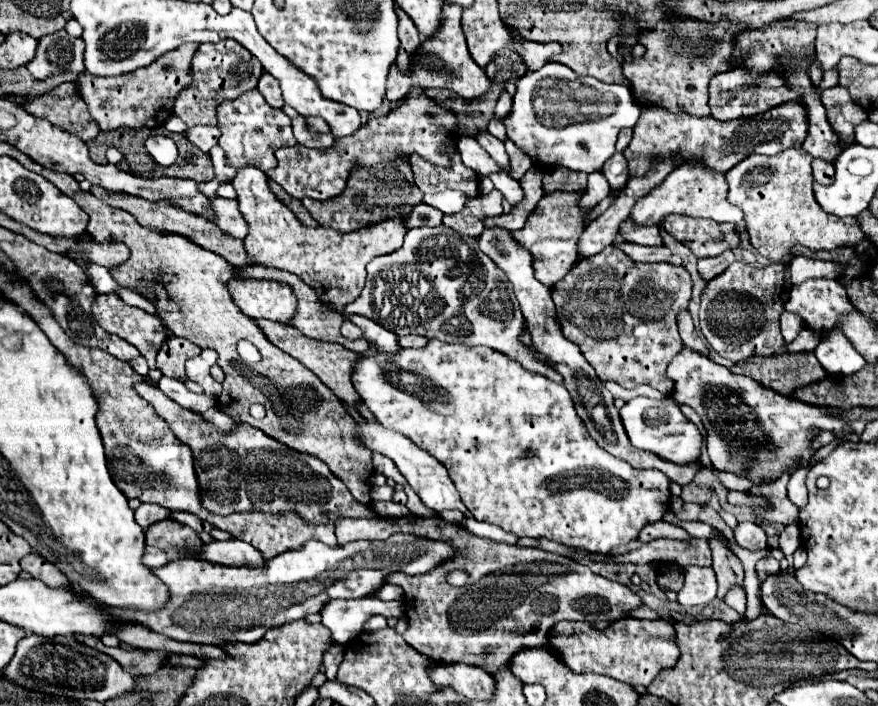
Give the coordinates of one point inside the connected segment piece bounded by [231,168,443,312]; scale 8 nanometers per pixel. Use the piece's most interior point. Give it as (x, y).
(333, 263)

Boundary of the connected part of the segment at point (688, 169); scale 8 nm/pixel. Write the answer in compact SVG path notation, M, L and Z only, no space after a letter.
M683 164L681 168L675 168L653 192L637 200L637 204L631 210L631 220L637 226L655 226L669 214L685 214L691 218L711 218L719 222L741 222L743 212L727 202L727 184L725 176L713 176L713 172L707 172L701 168L701 164Z

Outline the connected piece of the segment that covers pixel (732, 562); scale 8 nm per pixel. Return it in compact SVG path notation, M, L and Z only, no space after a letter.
M715 530L713 536L709 538L709 546L713 552L713 570L719 582L717 596L723 598L731 586L735 584L743 586L743 566L741 566L741 560L729 548L727 538L719 530Z

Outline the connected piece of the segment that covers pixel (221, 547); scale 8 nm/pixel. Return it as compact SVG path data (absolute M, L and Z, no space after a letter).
M231 538L225 542L211 542L205 544L201 558L207 558L211 562L221 562L225 566L251 566L251 568L259 568L265 564L265 558L261 556L261 552L257 552L257 548L253 548L251 544L245 544L243 540Z

